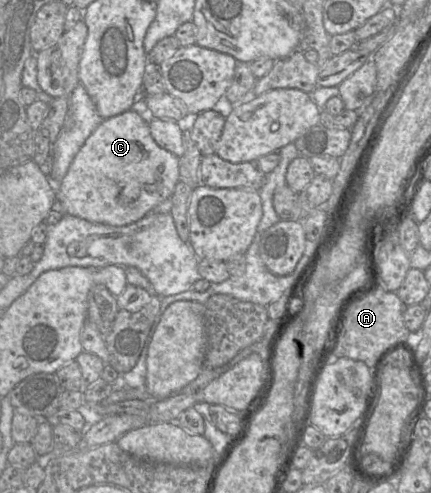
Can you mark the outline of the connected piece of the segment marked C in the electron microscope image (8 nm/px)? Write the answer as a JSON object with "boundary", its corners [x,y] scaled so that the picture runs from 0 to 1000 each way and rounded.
{"boundary":[[[302,221],[239,243],[197,286],[142,371],[130,373],[130,408],[148,434],[216,452],[292,458],[323,448],[394,404],[415,361],[415,318],[369,298],[350,274],[346,249]]]}

